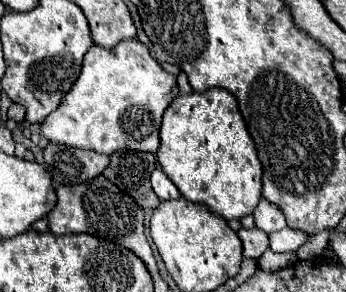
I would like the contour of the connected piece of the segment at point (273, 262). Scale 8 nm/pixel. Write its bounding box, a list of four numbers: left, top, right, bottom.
[258,250,298,272]

